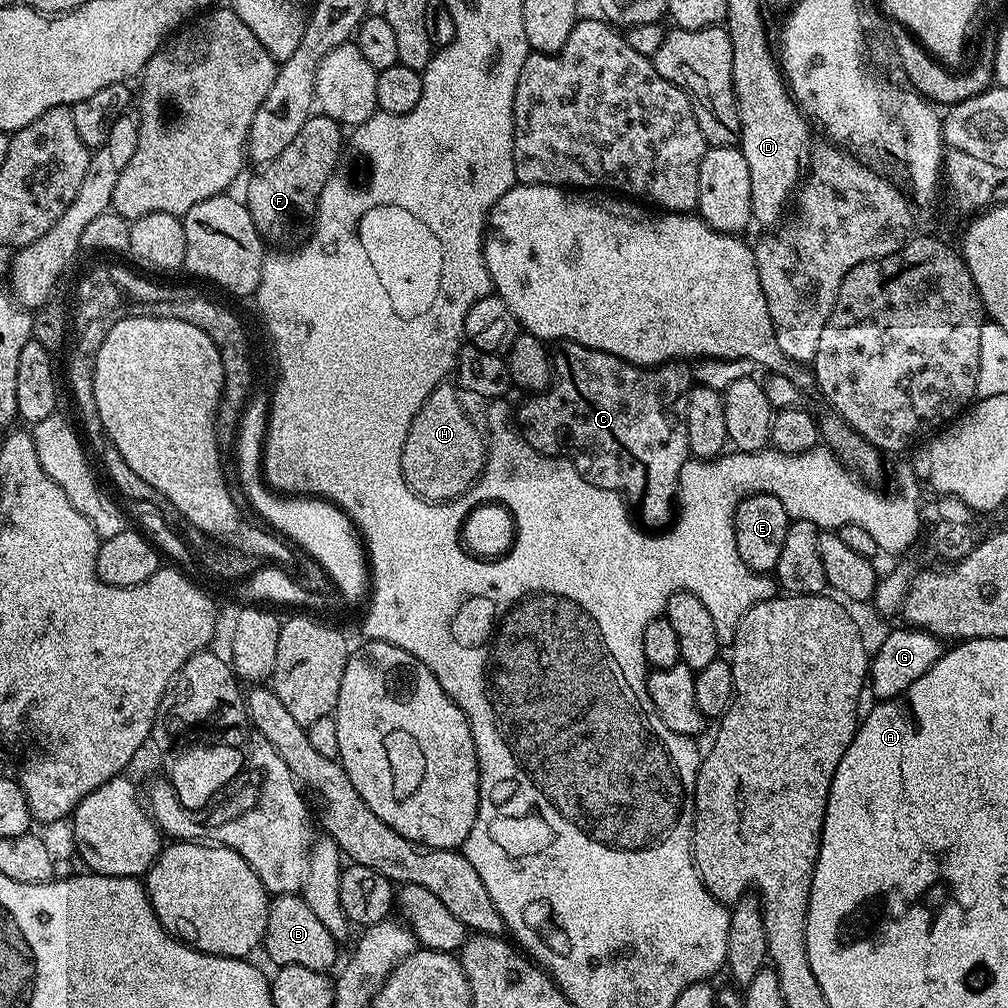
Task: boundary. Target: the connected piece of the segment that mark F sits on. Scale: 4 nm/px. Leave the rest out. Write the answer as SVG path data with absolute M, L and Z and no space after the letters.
M313 114L302 130L298 130L294 142L290 142L290 146L286 146L278 158L263 165L249 178L248 193L243 193L242 199L250 210L250 218L254 218L254 226L269 245L296 246L305 239L306 225L315 217L322 186L326 186L326 182L337 171L340 147L346 144L346 132L344 136L343 131L345 129L339 120Z

